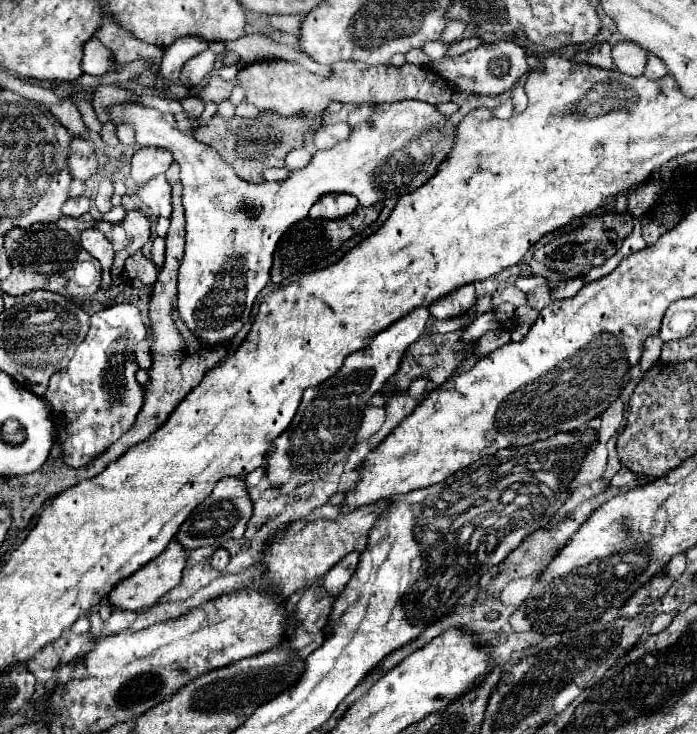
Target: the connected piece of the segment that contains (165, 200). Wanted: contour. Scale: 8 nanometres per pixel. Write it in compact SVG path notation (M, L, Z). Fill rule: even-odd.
M158 175L156 179L150 179L138 189L138 197L150 211L158 217L170 217L172 215L172 203L170 203L170 185L164 175Z

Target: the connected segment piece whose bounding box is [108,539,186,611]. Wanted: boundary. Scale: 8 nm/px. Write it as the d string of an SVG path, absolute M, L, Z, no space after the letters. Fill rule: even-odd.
M174 539L166 549L164 555L152 559L150 563L146 563L140 571L136 571L134 575L130 575L128 579L120 581L110 593L108 593L108 601L114 607L124 607L124 609L142 609L142 607L152 607L158 603L158 599L168 593L172 587L176 587L182 579L182 569L186 565L186 551L184 547L180 547L180 543Z

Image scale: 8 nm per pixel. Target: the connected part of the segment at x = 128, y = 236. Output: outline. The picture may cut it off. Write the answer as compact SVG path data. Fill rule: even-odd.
M128 211L126 217L112 225L110 243L114 245L114 263L112 263L112 277L120 277L120 271L124 267L124 261L140 251L144 243L150 239L150 221L136 211Z

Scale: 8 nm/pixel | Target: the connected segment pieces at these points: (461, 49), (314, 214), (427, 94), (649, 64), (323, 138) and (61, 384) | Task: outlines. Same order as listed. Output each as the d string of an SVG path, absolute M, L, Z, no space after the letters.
M476 37L458 41L458 43L454 43L454 45L448 47L448 51L446 51L444 57L458 57L458 55L462 55L462 53L466 53L466 51L470 51L470 49L474 49L474 47L478 47L478 45L480 45L480 39L476 39Z
M324 195L318 203L312 205L310 217L312 219L340 219L350 215L358 207L358 199L352 195Z
M256 61L246 65L236 79L224 81L218 75L212 75L204 87L198 89L196 97L202 99L204 103L220 103L232 95L234 83L242 85L246 89L246 101L258 107L260 111L276 111L278 115L306 115L314 119L322 119L326 107L332 101L338 103L352 103L352 105L362 105L362 103L394 103L394 101L404 101L404 99L418 99L418 101L428 101L428 103L446 103L452 97L452 89L444 83L435 73L431 73L423 67L416 67L410 63L404 63L402 67L394 65L364 65L356 61L340 61L334 63L334 75L332 77L320 77L314 73L304 71L298 63L292 61Z
M648 55L648 61L646 61L646 71L644 71L644 75L648 77L648 79L660 79L662 75L666 75L668 71L664 69L664 63L658 59L658 57L654 57L654 55Z
M338 121L338 123L330 123L330 125L322 125L316 133L314 133L314 145L316 149L330 149L334 147L336 143L348 139L352 127L344 121Z
M116 303L108 309L102 309L92 315L90 331L78 345L72 361L64 367L64 371L58 371L50 377L44 399L52 407L50 417L56 427L56 443L62 447L62 459L68 467L78 469L88 465L134 425L144 403L144 387L136 381L136 363L126 363L118 389L110 389L104 377L110 371L110 347L122 337L128 341L142 341L146 335L148 327L142 321L138 307L130 303Z

